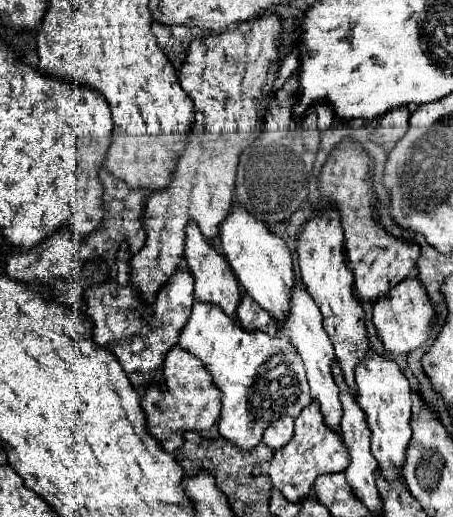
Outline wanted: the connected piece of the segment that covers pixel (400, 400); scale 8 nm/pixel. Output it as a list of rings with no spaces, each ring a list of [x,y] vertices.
[[[373,349],[357,363],[355,367],[355,381],[357,381],[357,403],[367,415],[367,423],[371,429],[371,453],[379,463],[381,473],[385,479],[393,481],[401,477],[401,465],[405,463],[405,449],[411,439],[411,397],[409,397],[409,381],[403,375],[401,367],[387,357],[381,357]]]

